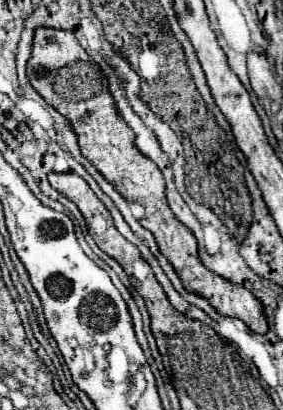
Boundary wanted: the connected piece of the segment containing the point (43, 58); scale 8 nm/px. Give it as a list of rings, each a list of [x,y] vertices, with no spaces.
[[[49,27],[35,29],[31,59],[27,61],[27,79],[31,87],[67,119],[67,123],[77,135],[81,153],[91,161],[91,165],[127,201],[139,201],[145,207],[141,225],[153,233],[161,255],[165,255],[167,261],[173,265],[183,287],[189,293],[205,297],[217,309],[219,315],[241,319],[253,333],[267,333],[267,319],[263,315],[263,305],[257,301],[257,297],[249,289],[217,277],[201,263],[193,233],[181,221],[175,219],[173,211],[167,205],[165,179],[161,171],[153,165],[151,159],[143,157],[135,149],[133,131],[117,115],[113,97],[101,79],[101,69],[77,43],[73,31]]]

